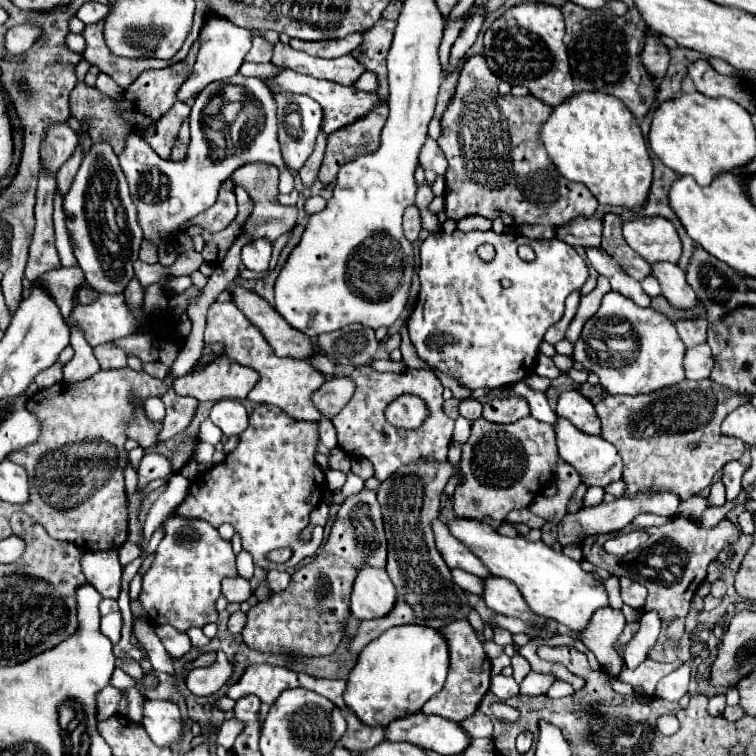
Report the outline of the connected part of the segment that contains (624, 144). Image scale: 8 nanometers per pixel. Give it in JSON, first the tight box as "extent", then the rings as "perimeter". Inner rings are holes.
{"extent":[542,92,652,212],"perimeter":[[[580,92],[556,106],[542,128],[542,140],[560,174],[588,186],[600,204],[622,206],[640,212],[652,186],[652,160],[638,120],[610,94]]]}

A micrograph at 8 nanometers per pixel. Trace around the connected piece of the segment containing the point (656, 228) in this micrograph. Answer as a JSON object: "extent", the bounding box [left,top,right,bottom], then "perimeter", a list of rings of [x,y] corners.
{"extent":[624,218,682,264],"perimeter":[[[634,218],[624,224],[624,238],[628,246],[638,252],[648,264],[678,264],[680,260],[682,242],[674,224],[666,218]]]}

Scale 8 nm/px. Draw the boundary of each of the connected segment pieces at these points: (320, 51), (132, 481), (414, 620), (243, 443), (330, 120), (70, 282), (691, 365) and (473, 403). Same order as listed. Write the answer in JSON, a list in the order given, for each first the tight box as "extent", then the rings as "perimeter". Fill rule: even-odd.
[{"extent":[290,34,362,58],"perimeter":[[[350,34],[344,38],[336,38],[336,40],[320,40],[320,42],[302,42],[302,40],[290,40],[290,46],[294,50],[302,50],[310,56],[320,56],[320,58],[338,58],[344,54],[350,54],[352,50],[356,50],[362,44],[362,34]]]},{"extent":[125,460,138,495],"perimeter":[[[126,460],[125,466],[125,489],[128,495],[133,494],[136,491],[138,484],[138,476],[136,471],[133,469],[130,461]]]},{"extent":[348,460,472,654],"perimeter":[[[416,460],[416,464],[406,464],[396,470],[378,490],[378,502],[382,506],[384,528],[388,538],[388,566],[386,572],[398,590],[396,608],[386,618],[360,622],[356,636],[348,644],[348,652],[358,654],[372,638],[378,638],[392,626],[420,624],[430,628],[442,628],[458,618],[466,618],[472,610],[466,592],[452,582],[452,574],[442,554],[436,548],[432,522],[440,514],[440,496],[450,476],[454,474],[454,464]]]},{"extent":[176,404,326,570],"perimeter":[[[260,404],[250,414],[250,426],[240,434],[238,446],[226,456],[226,460],[222,464],[212,466],[212,470],[196,474],[196,478],[190,482],[188,496],[176,508],[176,516],[200,518],[200,520],[210,522],[214,528],[228,522],[232,524],[236,534],[240,534],[242,548],[252,554],[254,566],[262,570],[290,570],[304,558],[314,556],[324,538],[322,526],[312,528],[308,542],[302,542],[298,538],[300,532],[310,526],[310,512],[324,500],[324,492],[326,492],[326,478],[324,478],[322,468],[316,464],[316,452],[318,452],[318,424],[316,422],[296,420],[278,406]],[[284,546],[294,550],[294,556],[288,562],[274,564],[266,560],[268,552],[276,548],[284,548]]]},{"extent":[268,68,382,136],"perimeter":[[[290,68],[282,70],[278,76],[270,78],[268,80],[270,86],[274,86],[276,90],[282,90],[282,92],[294,92],[294,94],[306,94],[310,98],[314,98],[322,110],[324,110],[324,132],[326,136],[348,126],[348,124],[354,124],[356,120],[368,116],[372,112],[372,108],[380,106],[382,104],[382,98],[378,96],[378,92],[362,92],[362,90],[356,90],[354,86],[340,86],[336,82],[328,82],[328,80],[318,80],[318,78],[312,78],[312,76],[304,76],[304,74],[298,74]]]},{"extent":[38,266,84,318],"perimeter":[[[80,266],[58,268],[58,270],[50,270],[44,276],[40,276],[38,282],[44,288],[48,288],[48,292],[56,300],[62,316],[66,318],[74,308],[74,292],[84,284],[84,274],[82,274]]]},{"extent":[684,344,712,380],"perimeter":[[[698,344],[688,348],[684,354],[684,372],[690,380],[706,380],[712,372],[712,354],[708,344]]]},{"extent":[460,400,482,422],"perimeter":[[[464,400],[460,404],[460,414],[472,422],[476,416],[482,416],[482,404],[478,400]]]}]

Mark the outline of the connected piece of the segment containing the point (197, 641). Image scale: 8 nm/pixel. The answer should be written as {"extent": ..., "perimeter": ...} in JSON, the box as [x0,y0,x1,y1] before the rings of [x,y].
{"extent":[186,628,210,646],"perimeter":[[[188,628],[186,634],[192,636],[192,646],[206,646],[206,644],[210,644],[210,638],[202,632],[202,628]]]}

